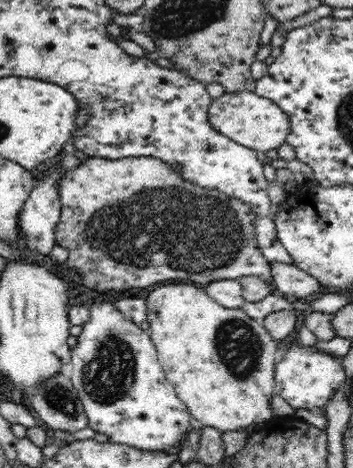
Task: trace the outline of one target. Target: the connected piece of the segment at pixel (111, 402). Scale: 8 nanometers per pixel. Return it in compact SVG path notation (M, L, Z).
M111 302L93 303L90 314L91 319L82 325L77 346L71 351L74 372L70 377L89 418L88 426L107 435L113 443L138 446L142 450L167 450L175 446L194 420L164 376L149 333L127 319Z

